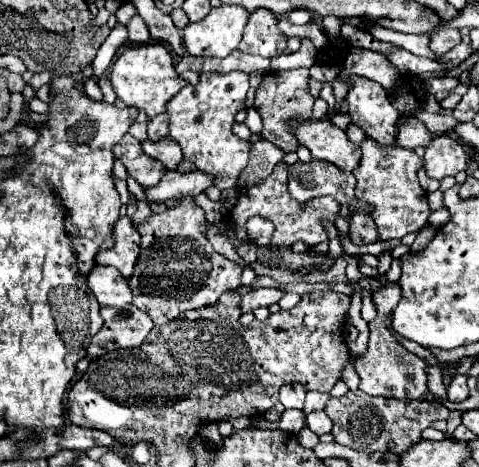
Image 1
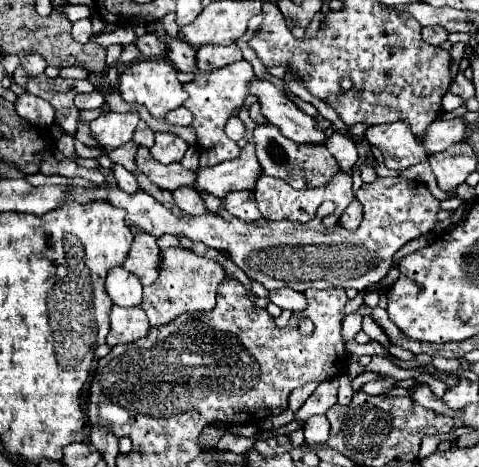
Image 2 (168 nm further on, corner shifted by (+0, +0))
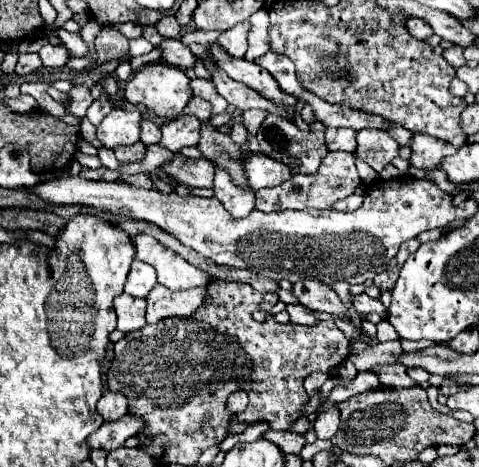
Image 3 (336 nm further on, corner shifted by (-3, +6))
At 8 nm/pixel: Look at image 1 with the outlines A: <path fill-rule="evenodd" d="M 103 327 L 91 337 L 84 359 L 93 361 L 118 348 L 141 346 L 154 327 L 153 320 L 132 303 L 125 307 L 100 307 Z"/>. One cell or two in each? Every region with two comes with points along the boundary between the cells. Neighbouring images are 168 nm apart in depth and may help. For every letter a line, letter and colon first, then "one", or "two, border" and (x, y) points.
A: one

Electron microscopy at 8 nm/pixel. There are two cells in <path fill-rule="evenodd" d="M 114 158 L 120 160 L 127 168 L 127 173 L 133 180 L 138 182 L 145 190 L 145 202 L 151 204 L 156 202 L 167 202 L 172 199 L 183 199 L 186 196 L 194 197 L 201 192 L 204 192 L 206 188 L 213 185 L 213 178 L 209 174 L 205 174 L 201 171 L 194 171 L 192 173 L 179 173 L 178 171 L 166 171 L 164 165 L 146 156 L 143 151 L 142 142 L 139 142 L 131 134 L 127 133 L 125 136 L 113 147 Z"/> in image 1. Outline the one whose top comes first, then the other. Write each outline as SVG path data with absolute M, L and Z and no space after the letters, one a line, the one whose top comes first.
M131 134L125 136L113 147L114 158L120 160L127 168L127 173L142 188L156 186L166 172L164 165L146 156L142 142L139 142Z
M166 171L156 186L144 188L145 202L167 202L172 199L183 199L186 196L194 197L206 188L213 185L213 178L201 171L192 173L179 173L178 171Z

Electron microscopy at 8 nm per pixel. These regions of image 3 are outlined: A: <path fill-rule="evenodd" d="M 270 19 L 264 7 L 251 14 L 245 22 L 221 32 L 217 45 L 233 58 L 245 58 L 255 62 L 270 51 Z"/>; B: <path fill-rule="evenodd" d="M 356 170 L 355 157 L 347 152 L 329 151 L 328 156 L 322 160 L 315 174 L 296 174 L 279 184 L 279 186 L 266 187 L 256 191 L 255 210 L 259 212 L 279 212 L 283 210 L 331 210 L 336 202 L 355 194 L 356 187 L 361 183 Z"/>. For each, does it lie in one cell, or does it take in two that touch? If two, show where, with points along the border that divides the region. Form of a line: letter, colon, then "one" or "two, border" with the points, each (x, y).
A: two, border (247, 20), (247, 48), (244, 57)
B: one

